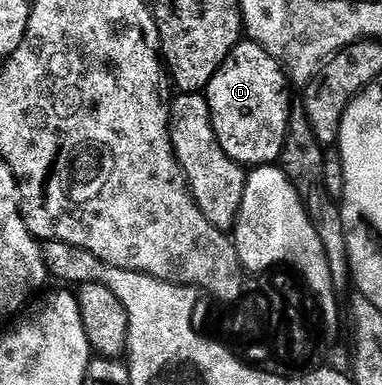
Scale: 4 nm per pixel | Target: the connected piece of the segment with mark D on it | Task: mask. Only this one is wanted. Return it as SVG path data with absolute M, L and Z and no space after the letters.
M242 40L223 60L203 93L209 102L213 131L227 156L246 168L276 163L289 131L290 79L281 63L259 43Z

